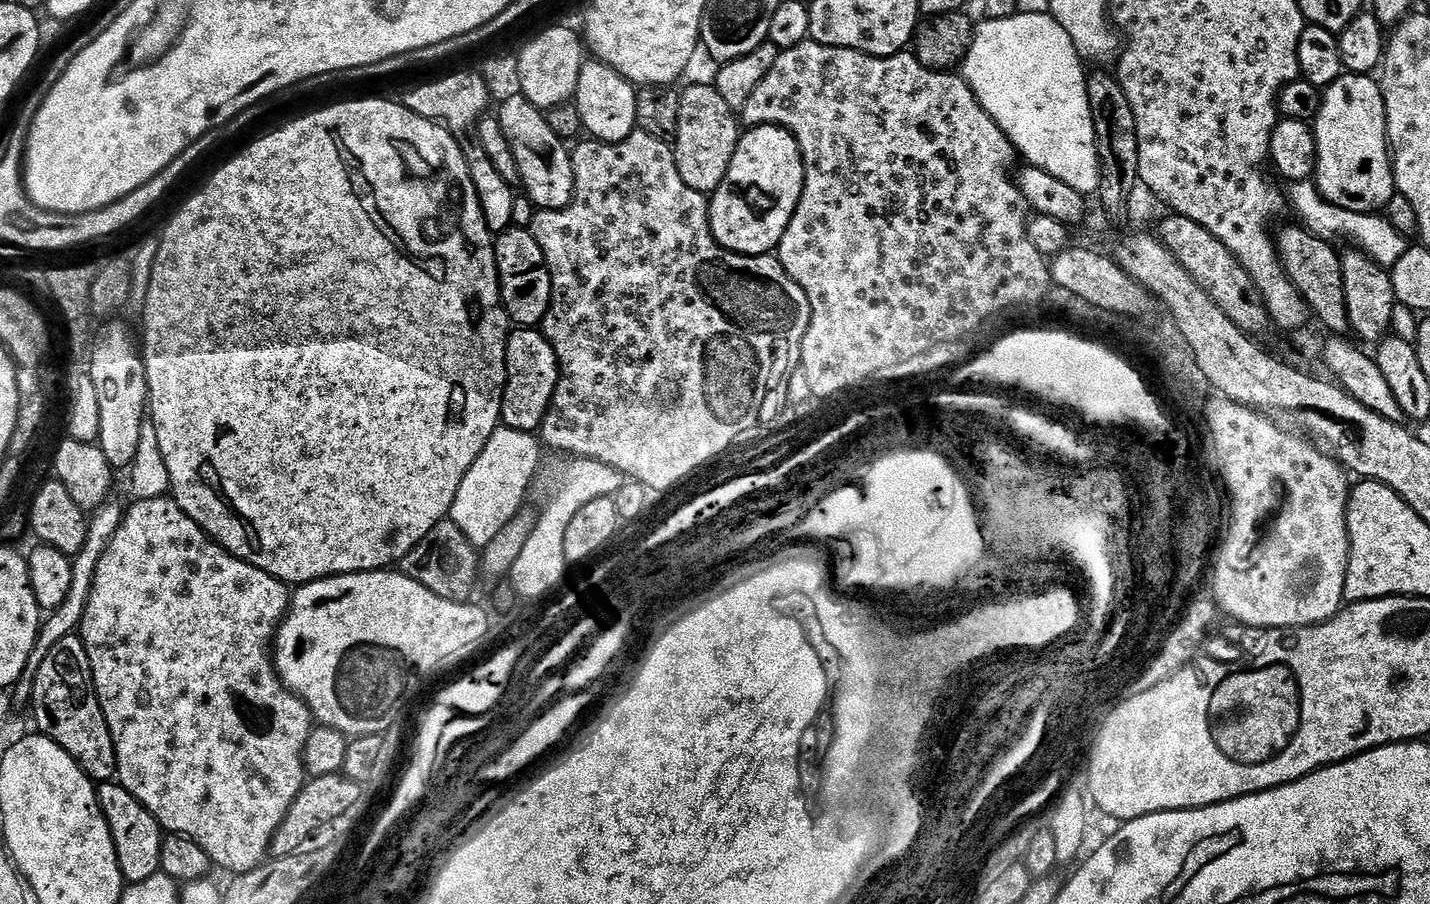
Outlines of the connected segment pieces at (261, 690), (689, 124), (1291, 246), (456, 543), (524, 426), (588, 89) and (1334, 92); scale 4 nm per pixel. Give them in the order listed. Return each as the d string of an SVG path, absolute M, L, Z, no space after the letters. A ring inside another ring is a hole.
M168 496L136 500L127 505L122 522L110 538L106 550L92 575L92 589L84 603L78 635L90 658L92 685L100 700L100 709L108 723L116 747L116 771L119 783L160 823L165 833L188 836L212 860L217 869L225 868L231 874L249 872L265 863L275 832L283 824L291 804L298 798L306 783L304 747L314 727L314 717L299 696L295 696L280 680L274 656L270 649L280 623L288 612L290 588L281 580L250 566L237 556L231 556L208 533L203 532L192 519Z
M715 83L692 84L679 93L678 128L674 141L678 174L690 190L705 194L715 192L730 170L730 162L742 135L742 124L737 113L718 94Z
M1303 226L1284 228L1275 237L1277 256L1291 282L1304 297L1311 313L1329 329L1331 335L1349 333L1348 311L1345 306L1345 290L1342 282L1339 251L1335 251L1329 241L1314 235Z
M445 518L430 530L430 534L426 534L426 538L422 538L422 542L412 547L410 554L399 561L398 568L414 582L426 586L426 590L438 594L438 598L464 602L471 597L468 595L476 584L476 575L481 575L482 560L477 545L468 541L466 534L462 534L451 518Z
M517 327L508 337L508 381L500 411L503 427L535 433L544 423L544 415L552 405L552 395L559 380L560 363L543 331Z
M595 58L581 63L574 103L578 106L578 114L582 114L584 132L593 140L601 140L604 144L617 144L631 132L637 131L635 116L637 91L637 85L622 78L622 74L618 74L618 70L614 70L609 64Z
M1341 74L1320 98L1320 109L1314 119L1316 138L1316 171L1314 184L1324 199L1351 212L1379 213L1397 195L1396 179L1392 176L1392 157L1388 146L1388 123L1384 93L1371 75Z

